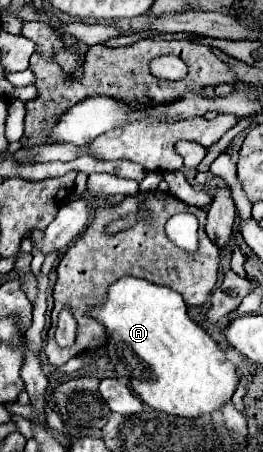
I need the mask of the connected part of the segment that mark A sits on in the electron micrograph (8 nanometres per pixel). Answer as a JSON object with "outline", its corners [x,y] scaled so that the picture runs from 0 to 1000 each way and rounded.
{"outline":[[[464,611],[464,619],[441,619],[411,633],[395,668],[342,677],[335,699],[403,726],[403,774],[441,827],[494,836],[510,845],[510,867],[570,903],[730,925],[798,916],[882,881],[905,850],[897,810],[852,788],[852,779],[837,779],[821,752],[715,699],[707,668],[669,642],[578,628],[548,615]]]}

